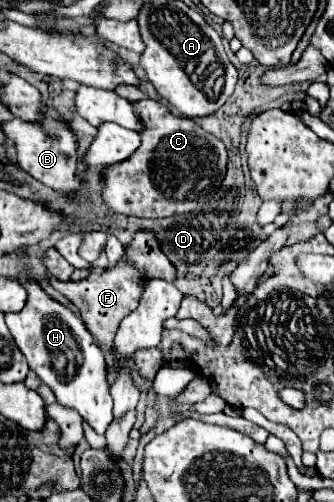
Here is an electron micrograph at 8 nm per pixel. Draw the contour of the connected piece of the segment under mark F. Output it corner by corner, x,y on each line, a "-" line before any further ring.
146,230
136,232
134,240
126,248
126,254
128,254
128,262
120,260
112,270
92,272
86,280
80,280
80,282
72,282
72,280
60,282
48,274
50,284
60,294
64,294
74,306
78,306
86,328
96,338
96,342
106,350
106,354
110,354
110,346
112,346
112,340
114,340
120,320
136,310
138,298
142,294
142,286
146,284
146,280
148,278
162,278
166,282
176,280
176,268
168,262
164,252
158,248
158,242
152,232
146,232

